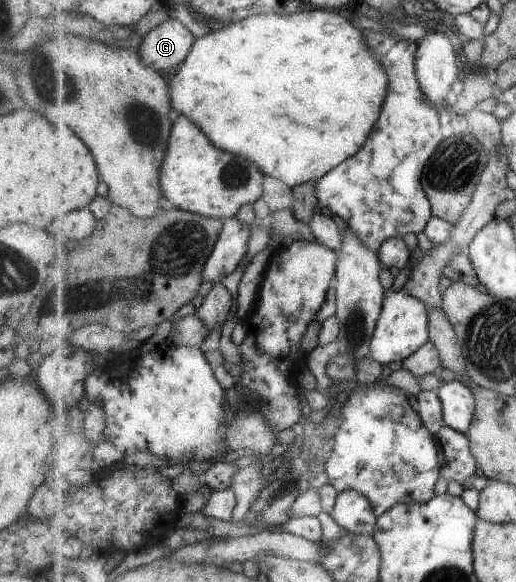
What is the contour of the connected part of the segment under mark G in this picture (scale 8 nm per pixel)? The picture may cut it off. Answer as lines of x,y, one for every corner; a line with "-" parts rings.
167,19
139,45
142,62
157,71
177,69
190,55
196,37
178,20

